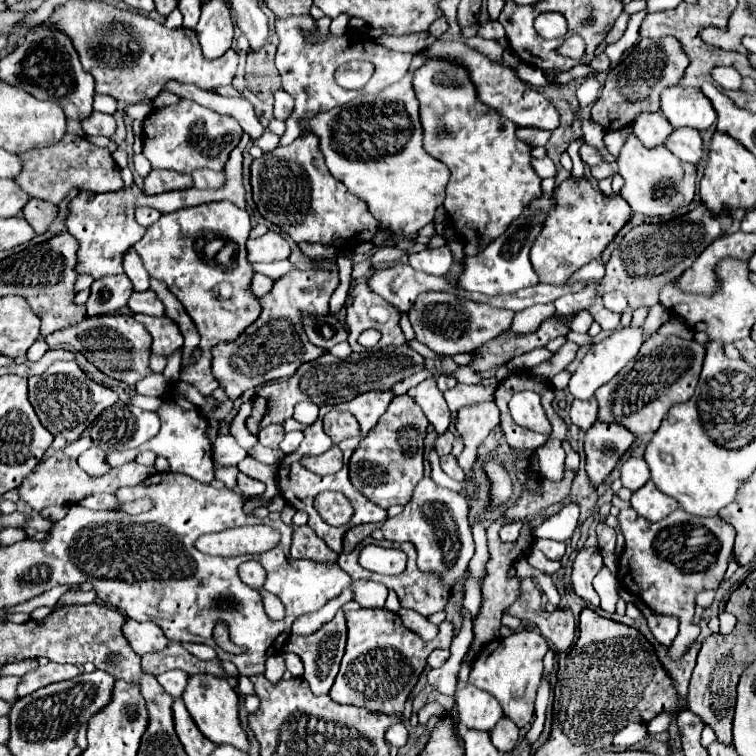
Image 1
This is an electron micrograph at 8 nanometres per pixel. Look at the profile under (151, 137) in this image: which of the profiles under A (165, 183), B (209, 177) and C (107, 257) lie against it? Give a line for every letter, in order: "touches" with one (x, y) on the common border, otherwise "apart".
A: touches (172, 170)
B: touches (206, 167)
C: touches (231, 152)

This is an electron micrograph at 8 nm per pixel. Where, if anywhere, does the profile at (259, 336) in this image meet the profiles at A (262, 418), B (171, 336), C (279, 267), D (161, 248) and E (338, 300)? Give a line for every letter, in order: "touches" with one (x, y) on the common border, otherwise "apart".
A: touches (293, 373)
B: apart
C: touches (285, 275)
D: touches (230, 340)
E: touches (332, 293)

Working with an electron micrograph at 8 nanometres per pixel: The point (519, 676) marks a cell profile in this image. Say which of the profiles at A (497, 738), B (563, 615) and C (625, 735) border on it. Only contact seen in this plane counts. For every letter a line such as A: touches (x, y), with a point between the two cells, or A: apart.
A: touches (512, 721)
B: touches (543, 636)
C: apart

